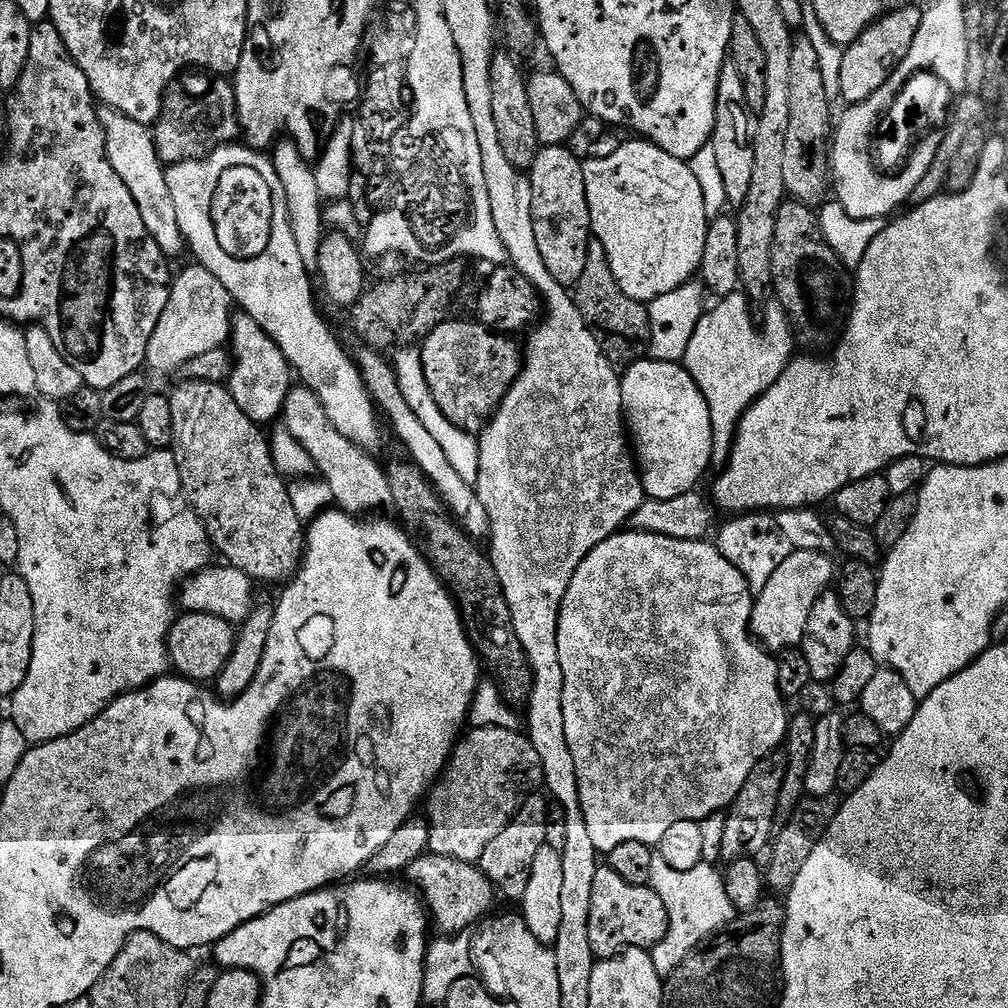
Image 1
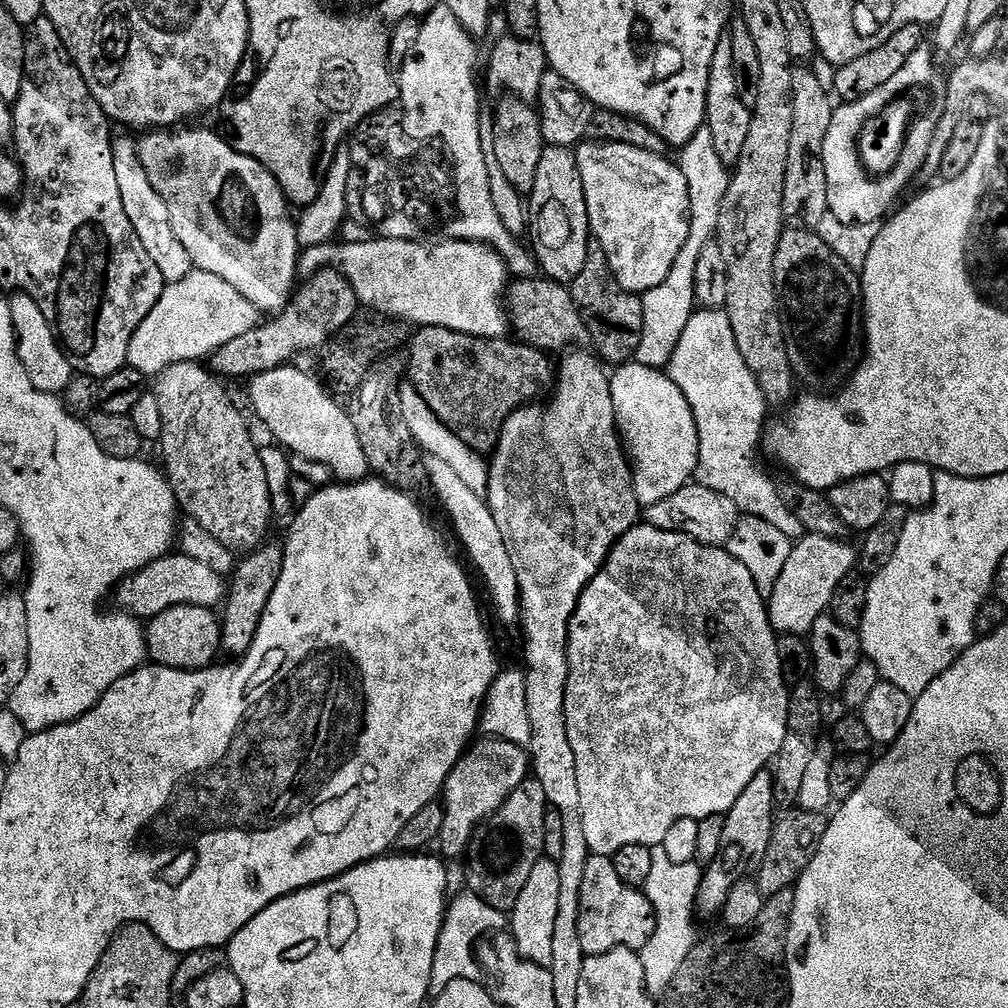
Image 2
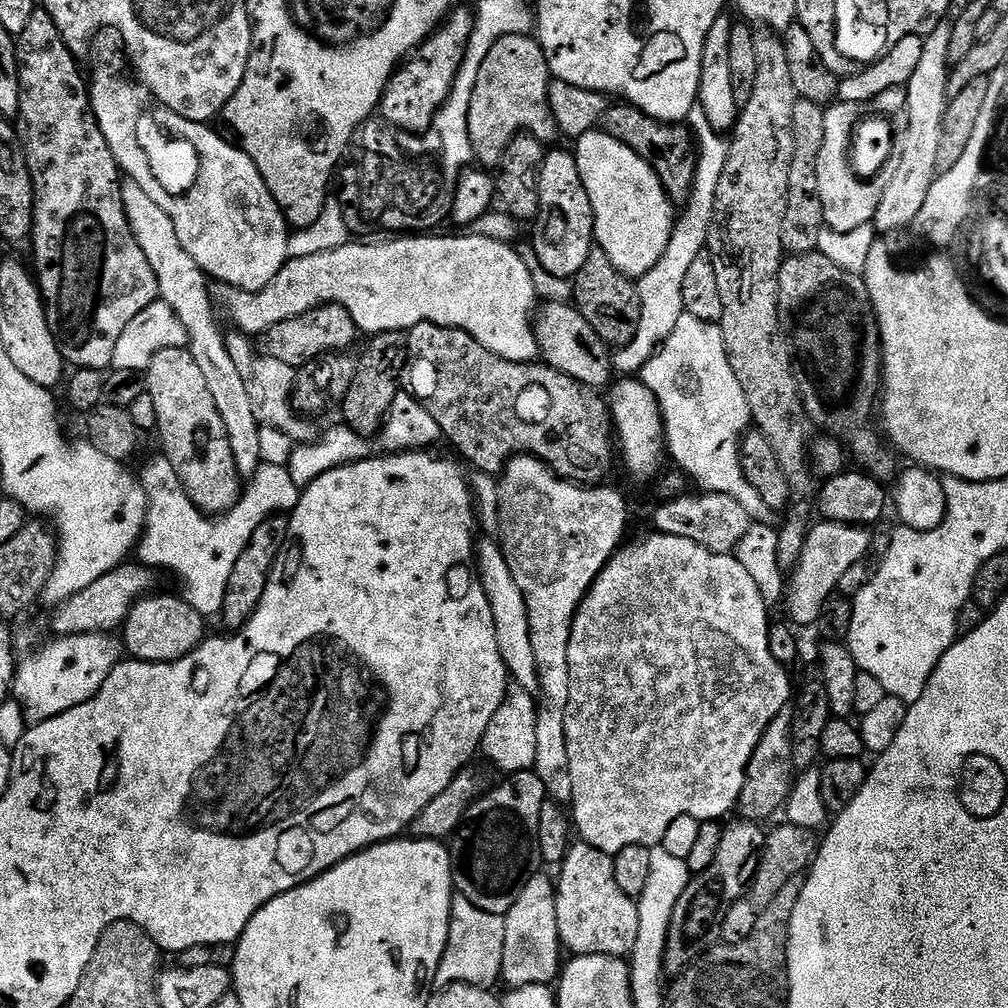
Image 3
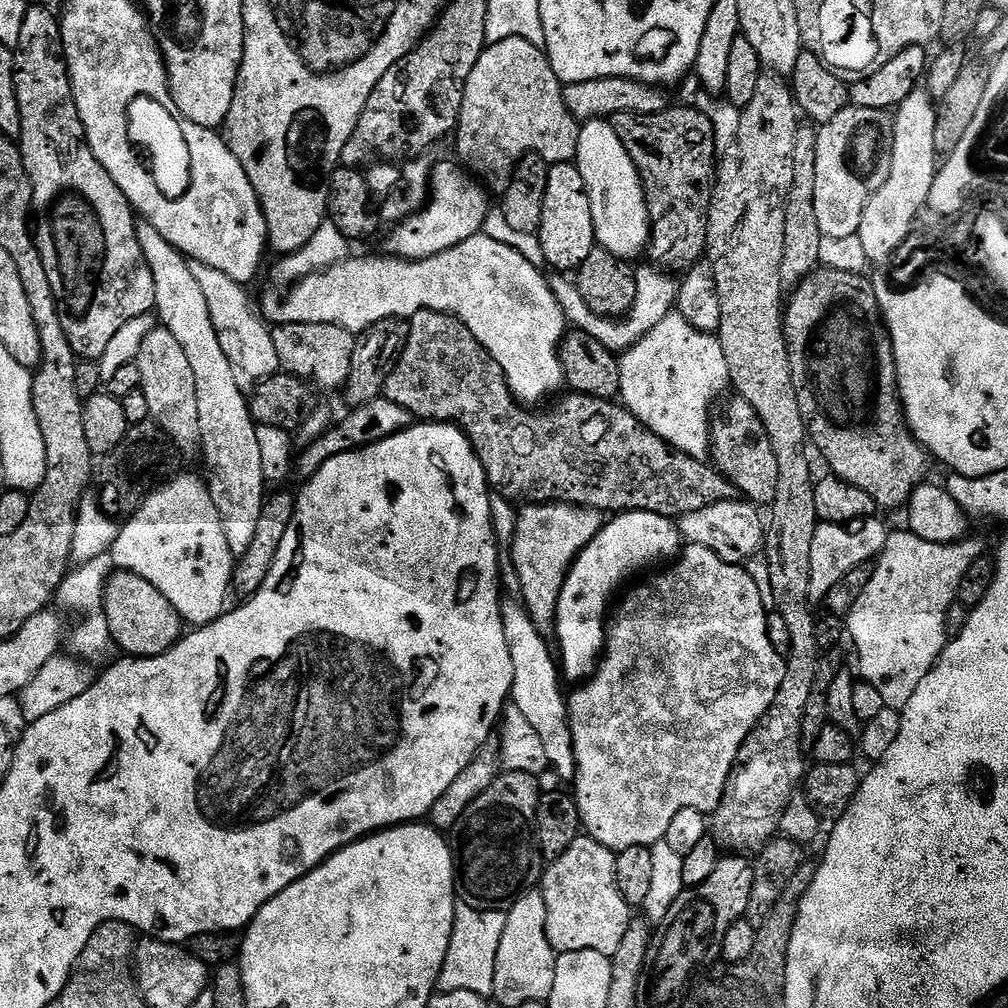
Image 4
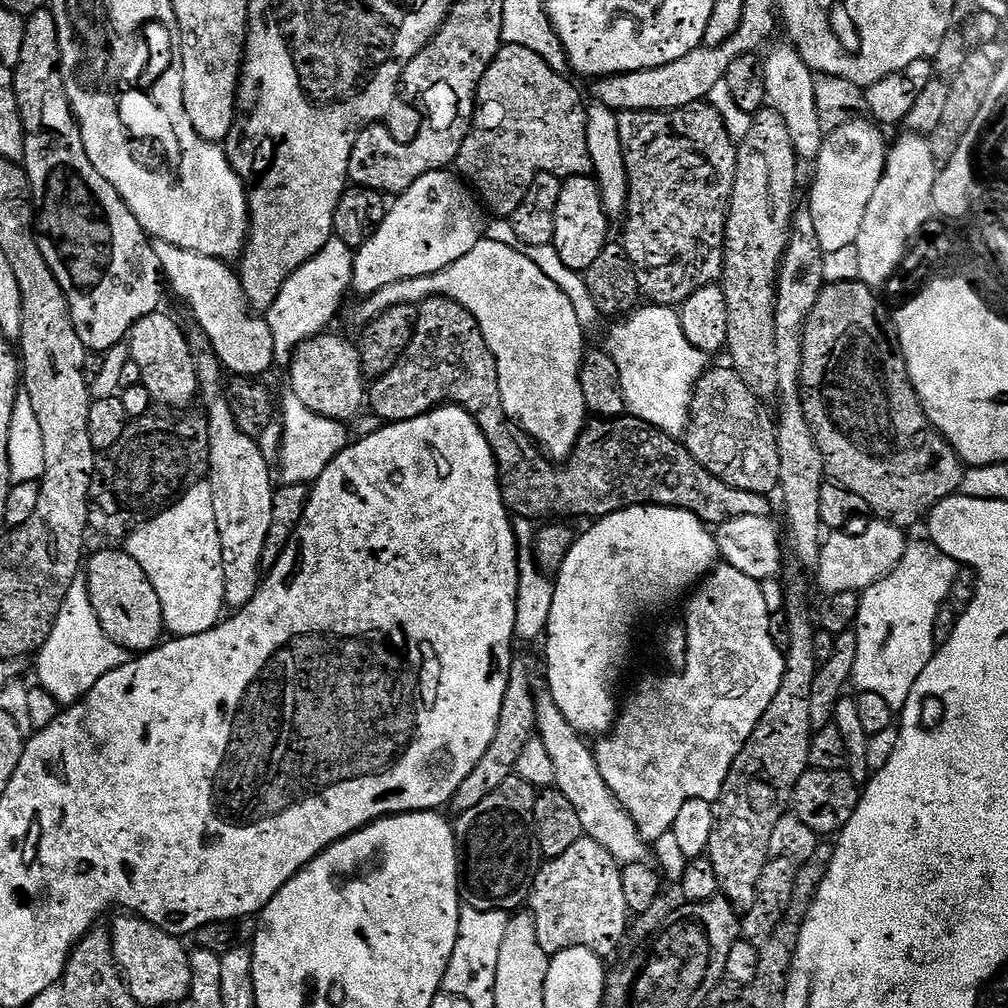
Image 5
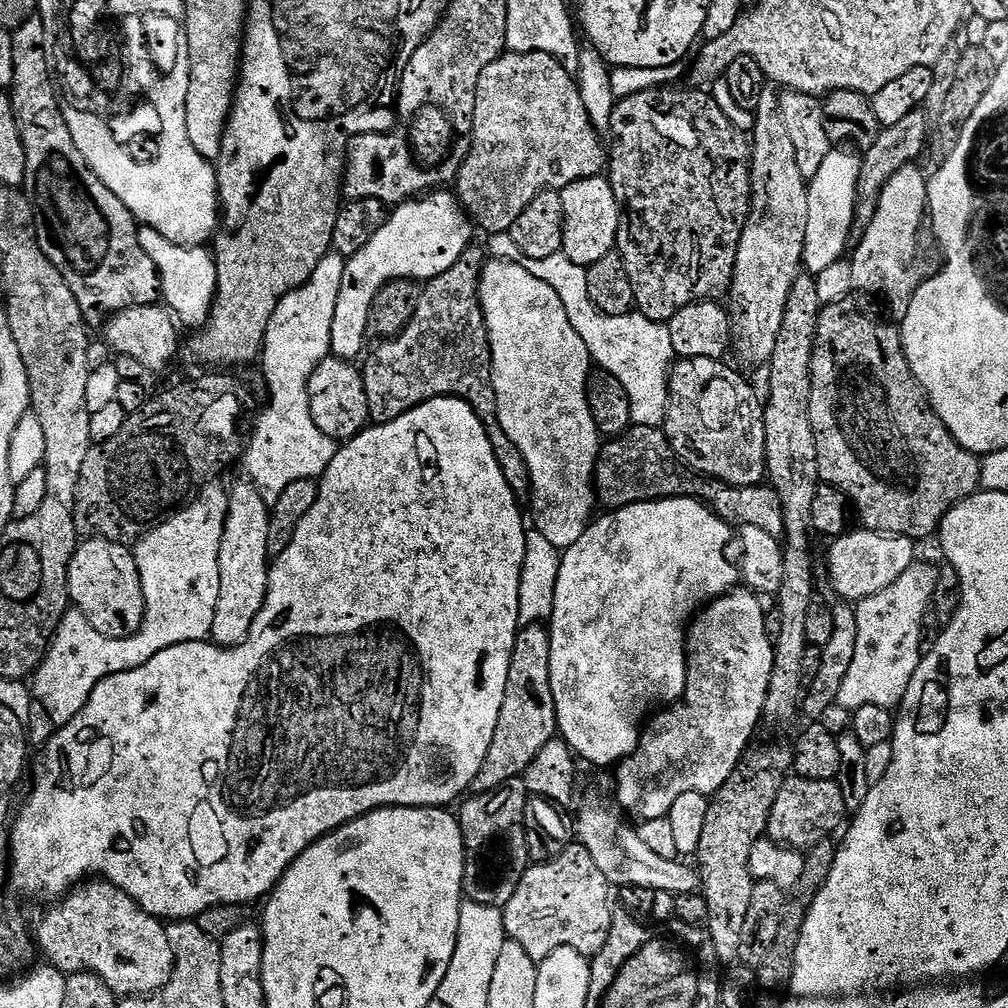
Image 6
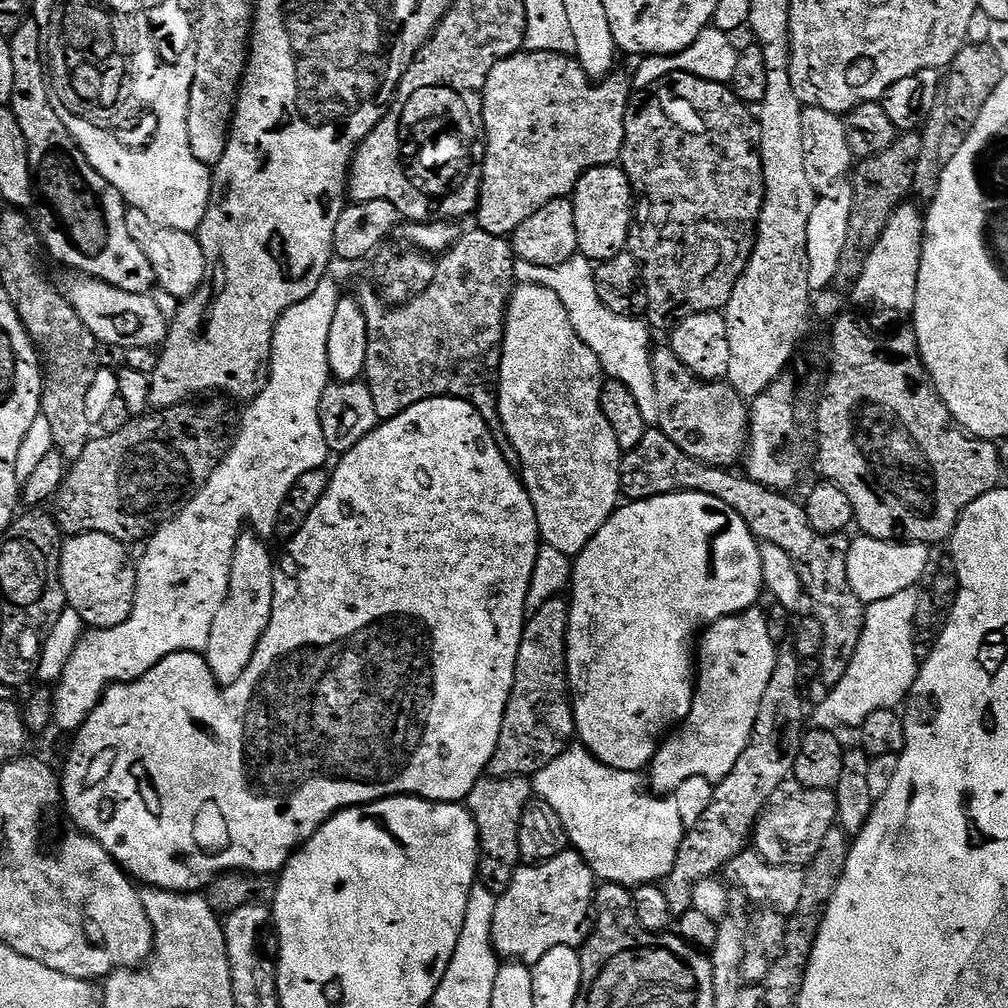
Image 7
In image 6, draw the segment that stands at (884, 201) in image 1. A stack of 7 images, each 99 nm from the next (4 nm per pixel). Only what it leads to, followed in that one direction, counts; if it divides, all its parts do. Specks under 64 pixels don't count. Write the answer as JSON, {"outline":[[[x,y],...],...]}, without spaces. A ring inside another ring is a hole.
{"outline":[[[839,146],[833,147],[824,156],[825,161],[810,176],[808,186],[810,214],[806,214],[803,267],[807,271],[809,268],[809,273],[812,274],[826,270],[826,266],[834,266],[834,262],[845,259],[850,248],[848,239],[851,238],[852,228],[856,224],[856,200],[860,197],[861,157]]]}

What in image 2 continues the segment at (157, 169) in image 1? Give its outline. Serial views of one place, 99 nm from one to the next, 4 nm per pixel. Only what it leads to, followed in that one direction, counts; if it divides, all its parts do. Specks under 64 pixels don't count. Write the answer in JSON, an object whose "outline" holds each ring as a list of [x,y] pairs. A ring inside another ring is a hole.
{"outline":[[[117,139],[112,145],[114,154],[114,174],[118,174],[118,190],[122,190],[122,206],[126,206],[126,218],[130,218],[130,226],[134,226],[134,234],[138,234],[138,239],[142,242],[142,247],[146,254],[162,270],[162,278],[167,283],[176,283],[182,278],[186,278],[193,270],[194,265],[190,254],[186,254],[186,246],[178,242],[174,234],[174,226],[170,222],[170,210],[166,202],[150,186],[150,178],[140,161],[138,144],[133,140]]]}

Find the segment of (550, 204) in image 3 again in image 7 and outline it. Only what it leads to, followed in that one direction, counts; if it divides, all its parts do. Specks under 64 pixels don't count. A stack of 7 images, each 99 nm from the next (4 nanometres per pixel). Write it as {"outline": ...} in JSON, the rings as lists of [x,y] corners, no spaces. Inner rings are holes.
{"outline":[[[623,167],[591,168],[572,193],[574,226],[578,230],[578,252],[587,260],[603,262],[626,251],[628,233],[634,223],[634,193]]]}

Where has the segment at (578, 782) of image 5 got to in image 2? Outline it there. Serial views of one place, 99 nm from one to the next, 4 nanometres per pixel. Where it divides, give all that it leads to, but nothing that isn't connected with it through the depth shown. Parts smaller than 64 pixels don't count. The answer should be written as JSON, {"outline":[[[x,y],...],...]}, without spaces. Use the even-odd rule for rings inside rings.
{"outline":[[[428,456],[426,459],[426,470],[428,471],[428,484],[430,485],[430,488],[433,488],[433,490],[436,491],[436,496],[438,499],[440,499],[441,506],[444,507],[445,512],[448,514],[448,520],[450,523],[452,523],[452,528],[454,531],[456,531],[456,536],[458,539],[460,539],[460,544],[462,547],[464,547],[465,554],[468,555],[469,561],[467,560],[467,563],[471,565],[474,572],[474,567],[476,567],[477,573],[475,572],[475,575],[478,577],[478,580],[478,575],[480,575],[480,580],[482,583],[484,583],[484,588],[486,591],[488,591],[489,598],[492,599],[492,608],[494,611],[496,611],[497,618],[500,619],[506,627],[513,627],[515,629],[520,622],[520,587],[518,586],[518,573],[514,570],[514,561],[510,559],[510,550],[506,550],[506,538],[502,538],[502,530],[499,528],[498,522],[494,522],[494,514],[490,510],[487,499],[485,499],[483,496],[479,496],[478,494],[474,494],[474,490],[469,490],[468,487],[465,486],[463,479],[459,477],[456,471],[453,470],[452,467],[450,467],[450,465],[448,465],[446,462],[442,462],[442,458]]]}

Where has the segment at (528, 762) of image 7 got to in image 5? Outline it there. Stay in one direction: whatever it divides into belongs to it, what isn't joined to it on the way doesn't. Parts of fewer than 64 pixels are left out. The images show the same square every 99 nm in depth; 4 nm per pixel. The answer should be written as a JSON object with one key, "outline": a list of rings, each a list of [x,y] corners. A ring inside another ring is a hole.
{"outline":[[[516,658],[512,661],[512,669],[508,675],[506,694],[502,698],[502,714],[498,718],[498,730],[494,734],[494,742],[490,742],[490,746],[486,750],[486,754],[482,754],[478,766],[474,766],[474,770],[470,770],[466,782],[462,782],[462,786],[458,786],[458,790],[452,795],[450,808],[453,808],[453,813],[459,814],[470,810],[470,806],[478,806],[478,802],[482,802],[482,798],[486,798],[486,794],[498,790],[498,786],[503,780],[507,776],[513,775],[518,762],[518,754],[524,743],[533,739],[535,726],[536,703],[532,676],[520,658]]]}

